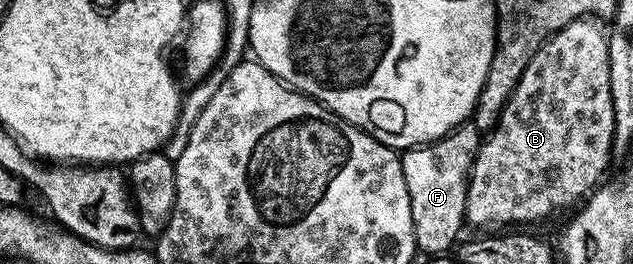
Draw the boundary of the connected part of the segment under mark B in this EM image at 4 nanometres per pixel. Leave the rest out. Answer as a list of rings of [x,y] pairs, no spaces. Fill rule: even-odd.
[[[591,20],[570,22],[539,47],[521,72],[499,123],[480,141],[471,166],[465,215],[470,225],[471,222],[475,226],[489,222],[533,222],[570,202],[578,203],[600,185],[599,177],[606,172],[607,161],[613,158],[614,106],[610,94],[608,35],[594,24]]]

